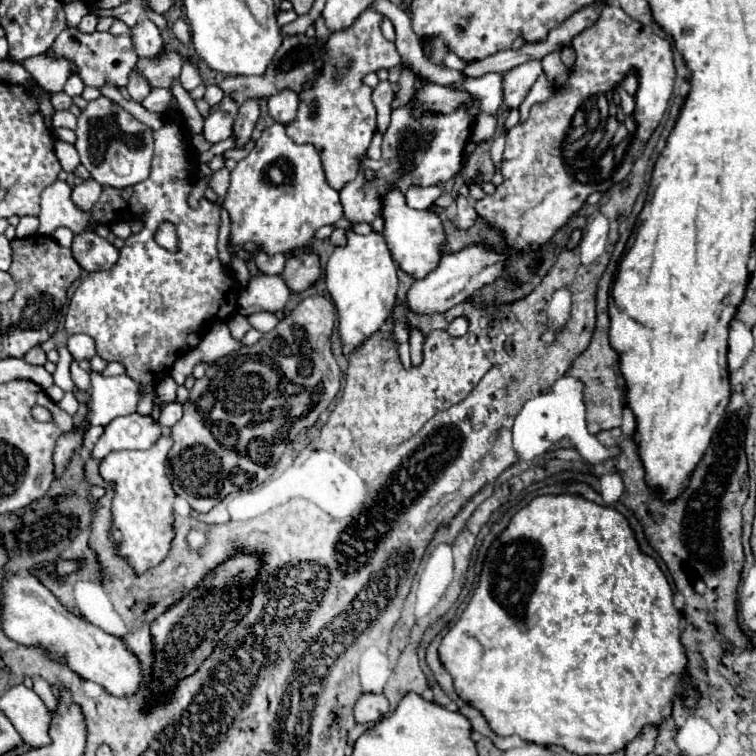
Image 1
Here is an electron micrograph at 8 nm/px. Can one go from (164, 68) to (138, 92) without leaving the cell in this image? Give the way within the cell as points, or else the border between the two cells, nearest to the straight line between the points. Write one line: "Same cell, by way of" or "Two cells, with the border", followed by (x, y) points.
Two cells, with the border (136, 67), (139, 70), (139, 73), (142, 74), (143, 77), (146, 77), (147, 81), (150, 81), (151, 87), (153, 87)

